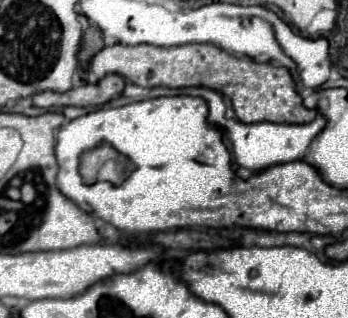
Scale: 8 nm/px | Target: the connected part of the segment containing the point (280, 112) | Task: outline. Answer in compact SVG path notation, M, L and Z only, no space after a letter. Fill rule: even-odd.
M150 44L138 46L110 46L92 58L92 70L98 78L106 74L120 74L138 86L204 86L220 92L232 100L234 112L242 122L286 122L308 124L316 118L318 110L302 106L302 98L294 90L288 68L272 64L258 64L248 58L236 58L214 44L184 44L172 48L158 48ZM220 82L228 82L220 88Z

